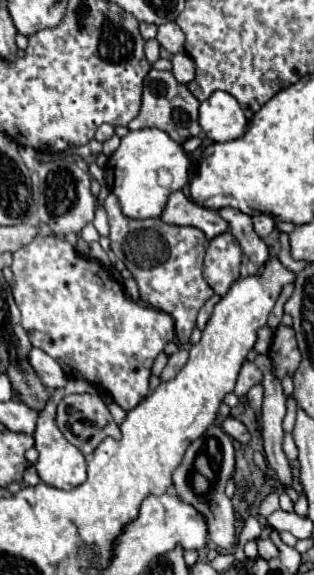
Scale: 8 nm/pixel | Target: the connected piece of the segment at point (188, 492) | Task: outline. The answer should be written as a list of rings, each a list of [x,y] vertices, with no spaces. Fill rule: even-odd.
[[[211,426],[199,440],[191,442],[183,462],[173,472],[173,484],[175,484],[177,496],[181,500],[187,500],[199,512],[203,512],[209,526],[209,540],[223,550],[231,550],[237,546],[235,512],[233,512],[231,500],[225,494],[225,482],[231,478],[233,468],[235,468],[235,448],[233,448],[231,436],[227,436],[223,428]]]

